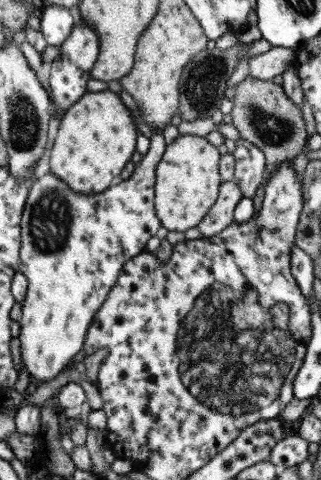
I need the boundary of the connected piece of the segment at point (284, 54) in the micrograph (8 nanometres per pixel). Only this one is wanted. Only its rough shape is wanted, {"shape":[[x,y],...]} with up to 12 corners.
{"shape":[[269,47],[251,56],[249,75],[271,80],[284,74],[297,48]]}

